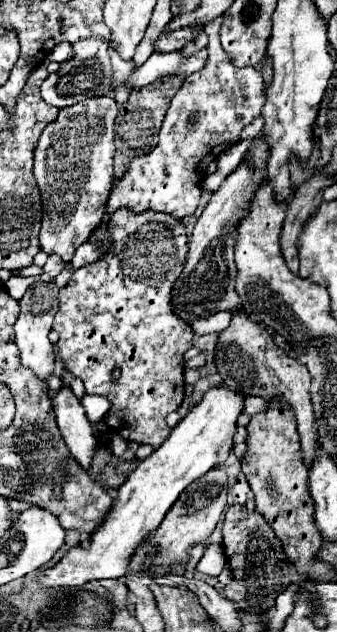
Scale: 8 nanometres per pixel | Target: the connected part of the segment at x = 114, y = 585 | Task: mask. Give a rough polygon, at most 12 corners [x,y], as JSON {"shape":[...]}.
{"shape":[[101,581],[111,593],[117,609],[127,609],[127,585],[119,581]]}

